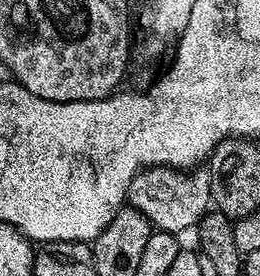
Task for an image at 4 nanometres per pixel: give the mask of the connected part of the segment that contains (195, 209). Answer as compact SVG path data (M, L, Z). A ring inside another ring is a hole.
M150 168L136 176L134 182L130 182L127 203L137 208L155 231L181 234L187 228L195 229L209 211L212 204L210 178L204 170L189 174L175 168Z

